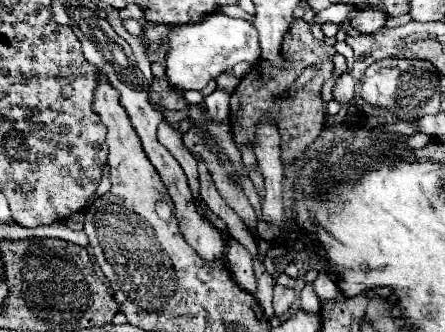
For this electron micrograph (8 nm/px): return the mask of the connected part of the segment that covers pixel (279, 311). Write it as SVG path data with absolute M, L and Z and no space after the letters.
M276 284L274 286L274 312L276 316L282 316L294 302L294 290Z

